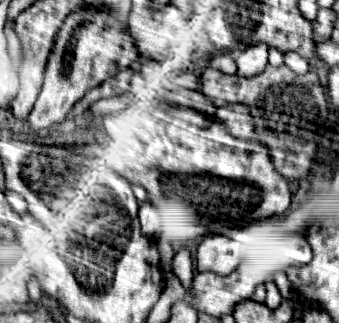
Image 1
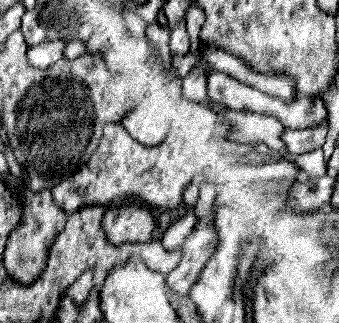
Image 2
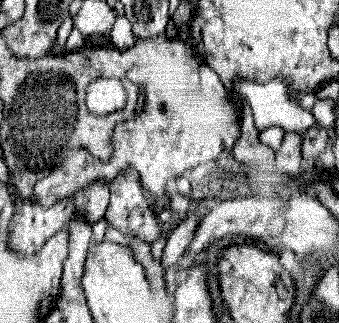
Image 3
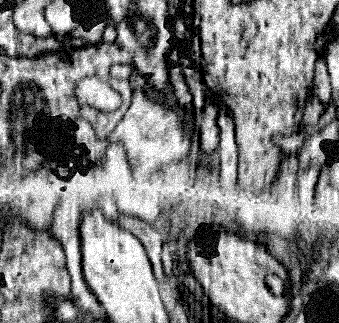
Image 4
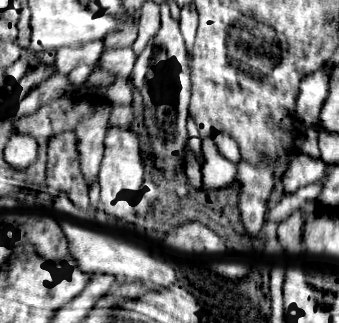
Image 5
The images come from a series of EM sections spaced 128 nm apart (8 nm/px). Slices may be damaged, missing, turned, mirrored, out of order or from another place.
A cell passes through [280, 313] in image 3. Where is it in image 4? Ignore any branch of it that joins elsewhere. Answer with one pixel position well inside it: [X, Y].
[239, 276]

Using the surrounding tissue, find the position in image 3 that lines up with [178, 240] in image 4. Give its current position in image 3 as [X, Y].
[172, 240]

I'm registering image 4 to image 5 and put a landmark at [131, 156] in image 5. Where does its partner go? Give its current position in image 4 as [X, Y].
[123, 138]

